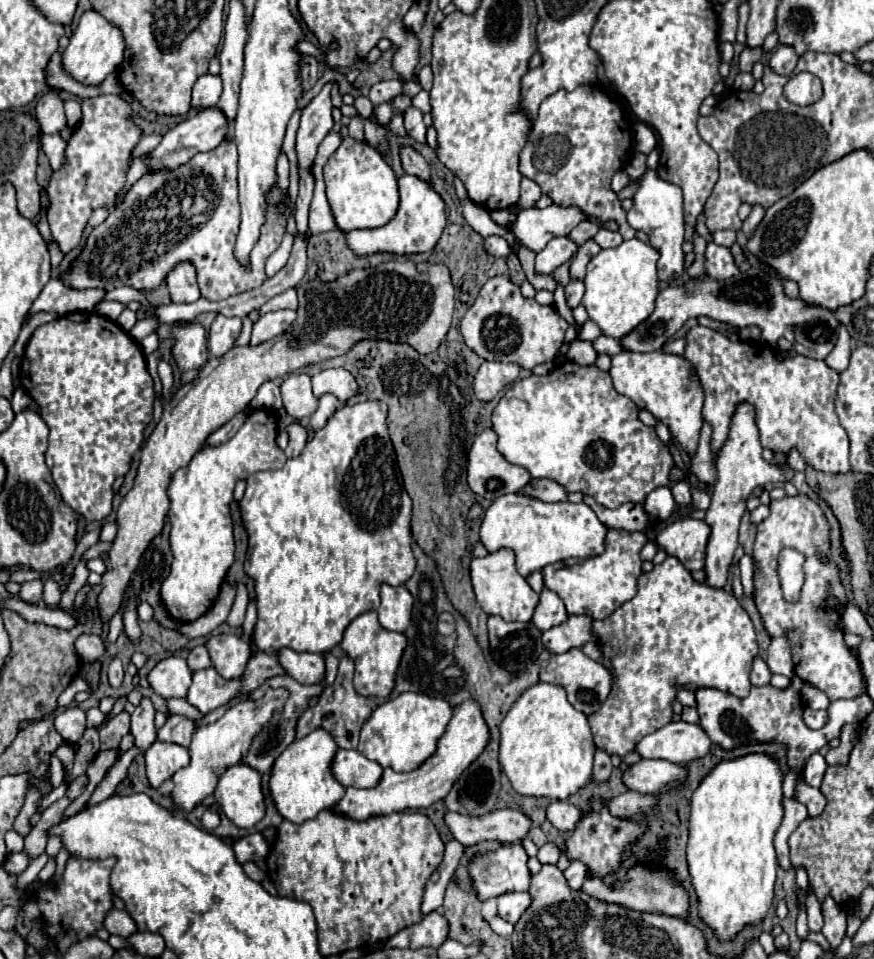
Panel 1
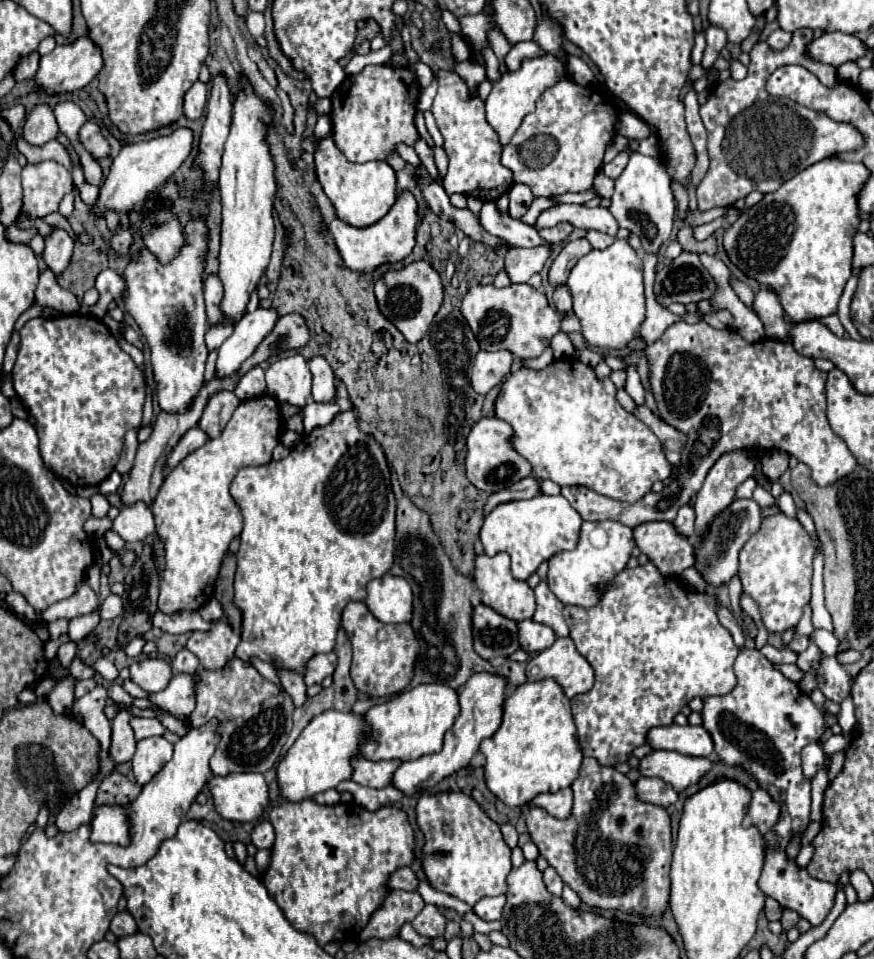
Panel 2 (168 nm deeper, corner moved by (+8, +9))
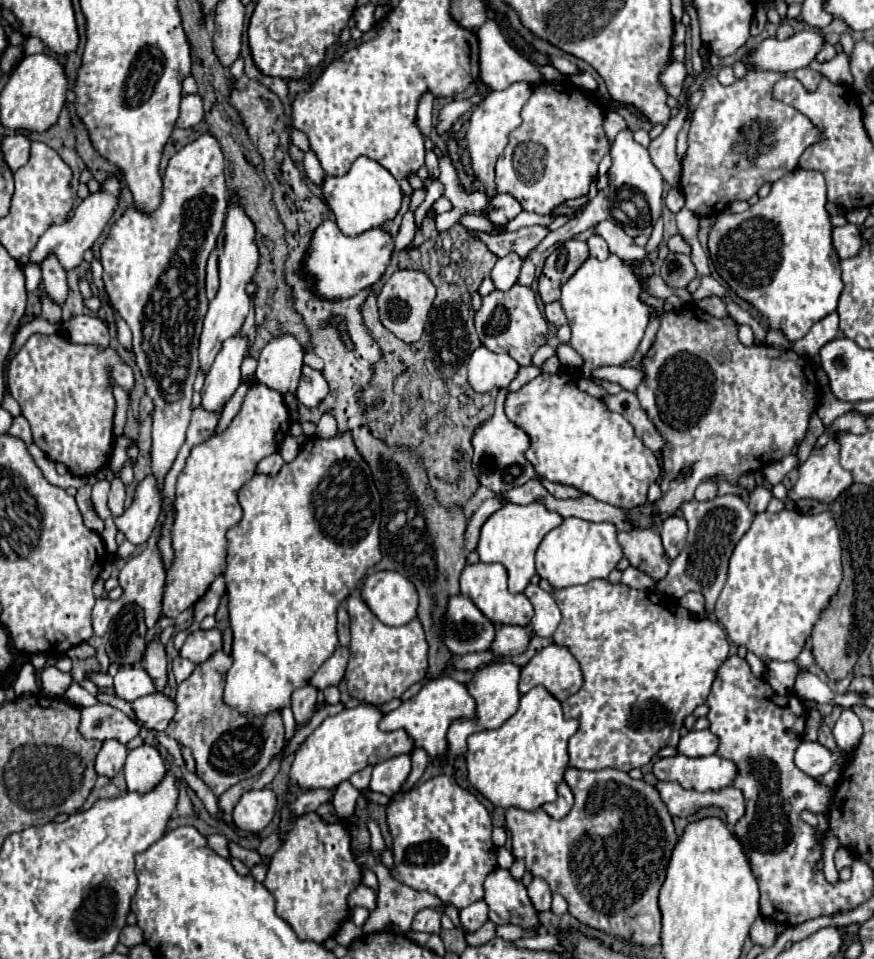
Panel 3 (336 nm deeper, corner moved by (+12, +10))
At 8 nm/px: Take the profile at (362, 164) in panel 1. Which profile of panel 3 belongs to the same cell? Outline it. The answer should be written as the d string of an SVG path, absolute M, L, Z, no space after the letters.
M360 156L344 176L324 176L322 194L328 208L336 216L338 228L348 236L358 236L370 228L384 226L390 218L396 216L402 202L402 190L396 178L382 168L378 162Z

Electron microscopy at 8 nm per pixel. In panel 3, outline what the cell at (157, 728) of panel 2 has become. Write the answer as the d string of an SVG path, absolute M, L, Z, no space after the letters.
M96 704L96 706L82 708L80 714L82 714L80 732L86 738L94 738L102 742L116 738L122 744L128 744L142 730L132 718L128 718L124 712L108 704Z

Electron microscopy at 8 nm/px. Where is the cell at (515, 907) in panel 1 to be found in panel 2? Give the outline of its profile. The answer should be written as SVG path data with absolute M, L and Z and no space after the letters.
M498 895L498 897L480 899L480 903L472 907L472 911L484 921L494 921L494 919L500 919L502 907L504 907L504 895Z

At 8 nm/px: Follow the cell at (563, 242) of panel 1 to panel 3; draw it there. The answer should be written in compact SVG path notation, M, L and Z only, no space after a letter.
M508 254L504 258L498 258L490 274L490 278L494 280L494 286L498 290L510 290L520 276L522 264L524 264L524 258L520 258L518 254Z

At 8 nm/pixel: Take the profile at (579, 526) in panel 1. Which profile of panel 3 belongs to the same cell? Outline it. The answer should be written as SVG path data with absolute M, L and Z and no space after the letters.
M536 500L532 504L526 504L526 506L508 502L500 510L496 510L482 526L480 542L476 546L476 550L480 554L480 562L500 562L500 564L504 564L506 570L508 570L510 592L512 594L524 592L530 578L536 574L536 568L534 568L536 548L540 546L542 538L550 530L560 526L562 522L564 522L564 518L560 514L548 510L546 504L540 502L540 500Z

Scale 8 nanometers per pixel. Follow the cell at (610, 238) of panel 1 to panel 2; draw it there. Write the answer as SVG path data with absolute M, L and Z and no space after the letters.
M588 231L586 239L590 241L590 245L592 245L594 249L606 249L606 247L610 247L612 241L614 241L610 235L604 235L604 233L600 233L600 231Z

